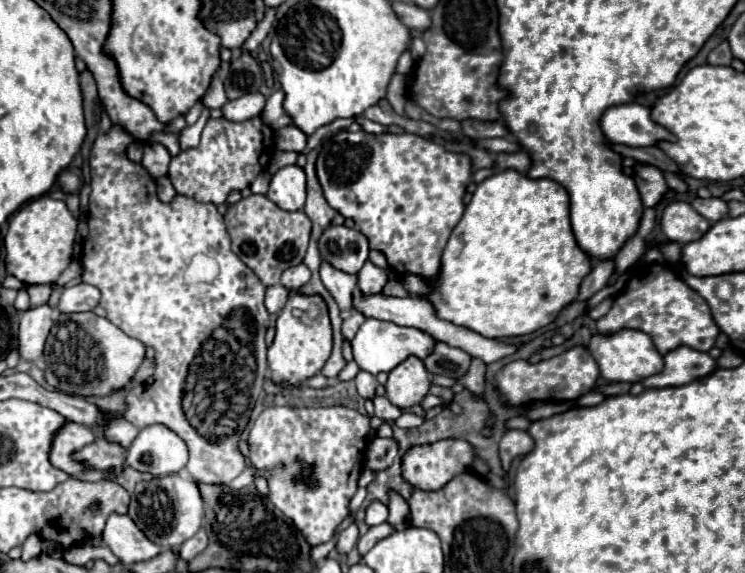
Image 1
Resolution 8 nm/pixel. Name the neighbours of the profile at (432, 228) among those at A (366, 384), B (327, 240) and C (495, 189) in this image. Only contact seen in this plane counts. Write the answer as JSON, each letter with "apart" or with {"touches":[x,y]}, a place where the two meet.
{"A":"apart","B":{"touches":[365,237]},"C":{"touches":[441,254]}}

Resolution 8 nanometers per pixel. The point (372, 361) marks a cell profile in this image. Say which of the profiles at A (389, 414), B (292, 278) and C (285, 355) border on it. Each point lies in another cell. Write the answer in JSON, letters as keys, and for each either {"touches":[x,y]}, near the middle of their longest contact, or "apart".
{"A":"apart","B":"apart","C":"apart"}

